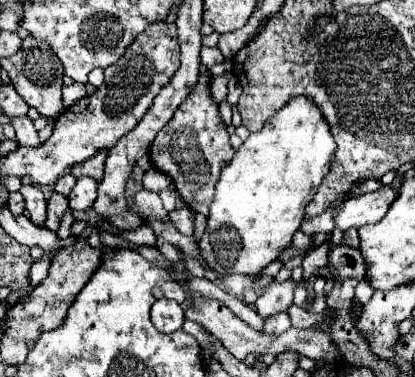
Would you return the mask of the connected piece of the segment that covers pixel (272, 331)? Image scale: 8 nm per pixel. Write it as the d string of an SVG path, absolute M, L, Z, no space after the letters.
M286 311L278 313L274 317L268 317L264 321L264 333L268 333L268 335L280 335L280 333L288 331L288 327L290 327L290 317Z

